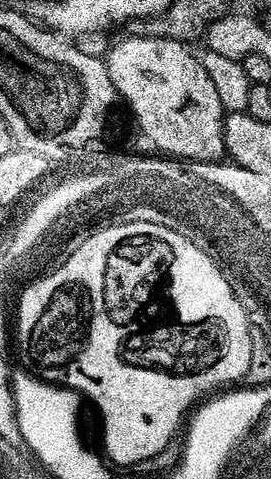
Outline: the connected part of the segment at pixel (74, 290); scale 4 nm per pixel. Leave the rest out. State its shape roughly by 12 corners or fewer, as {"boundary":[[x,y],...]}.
{"boundary":[[138,222],[19,296],[41,373],[118,462],[245,379],[217,264]]}

